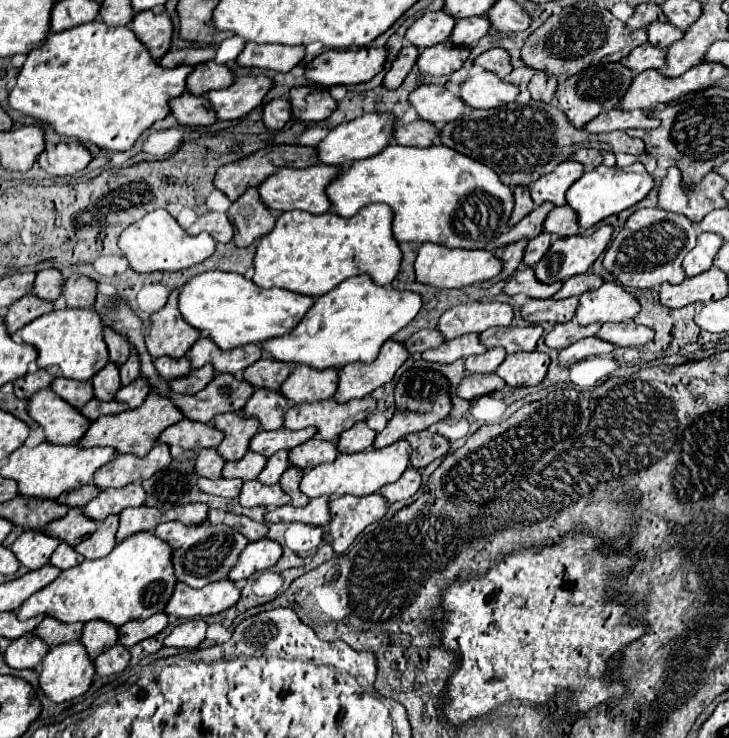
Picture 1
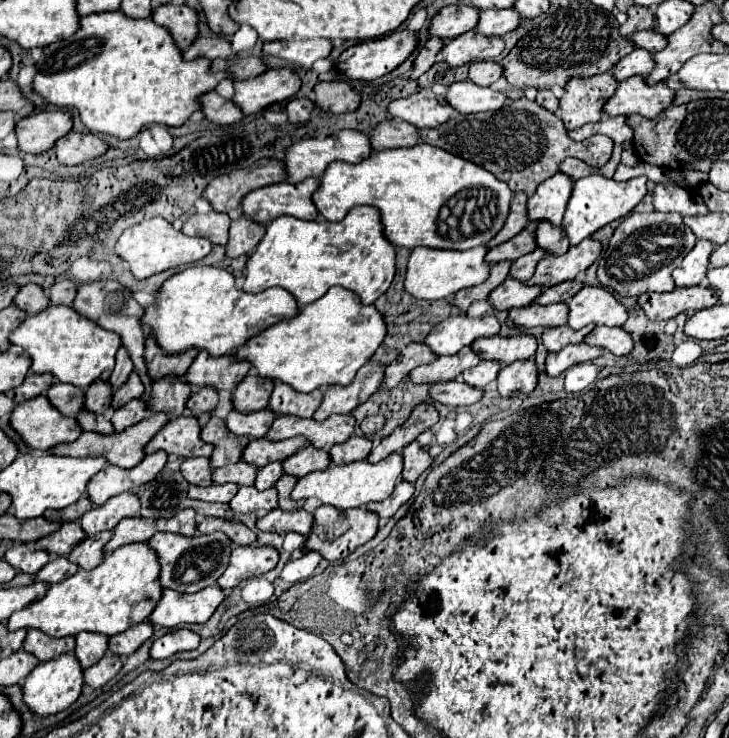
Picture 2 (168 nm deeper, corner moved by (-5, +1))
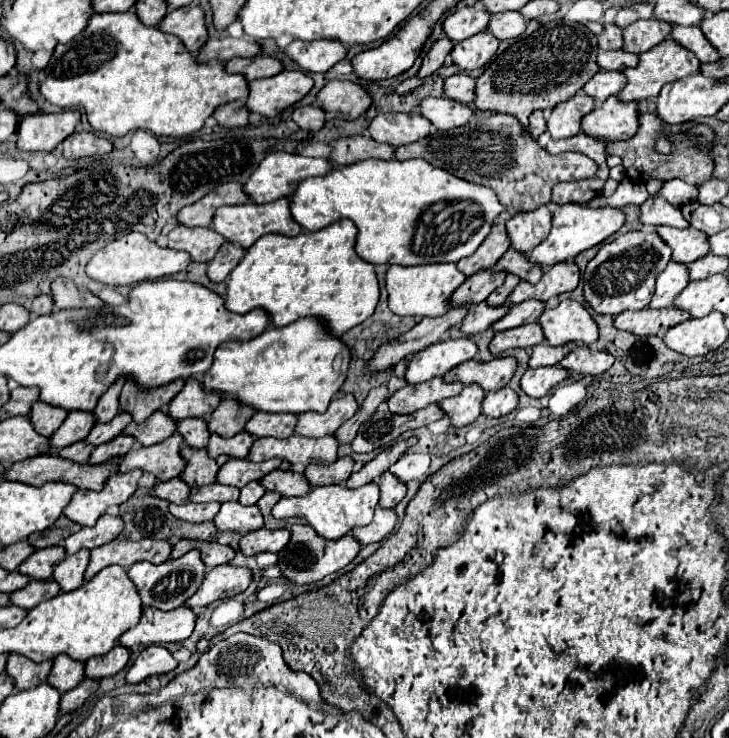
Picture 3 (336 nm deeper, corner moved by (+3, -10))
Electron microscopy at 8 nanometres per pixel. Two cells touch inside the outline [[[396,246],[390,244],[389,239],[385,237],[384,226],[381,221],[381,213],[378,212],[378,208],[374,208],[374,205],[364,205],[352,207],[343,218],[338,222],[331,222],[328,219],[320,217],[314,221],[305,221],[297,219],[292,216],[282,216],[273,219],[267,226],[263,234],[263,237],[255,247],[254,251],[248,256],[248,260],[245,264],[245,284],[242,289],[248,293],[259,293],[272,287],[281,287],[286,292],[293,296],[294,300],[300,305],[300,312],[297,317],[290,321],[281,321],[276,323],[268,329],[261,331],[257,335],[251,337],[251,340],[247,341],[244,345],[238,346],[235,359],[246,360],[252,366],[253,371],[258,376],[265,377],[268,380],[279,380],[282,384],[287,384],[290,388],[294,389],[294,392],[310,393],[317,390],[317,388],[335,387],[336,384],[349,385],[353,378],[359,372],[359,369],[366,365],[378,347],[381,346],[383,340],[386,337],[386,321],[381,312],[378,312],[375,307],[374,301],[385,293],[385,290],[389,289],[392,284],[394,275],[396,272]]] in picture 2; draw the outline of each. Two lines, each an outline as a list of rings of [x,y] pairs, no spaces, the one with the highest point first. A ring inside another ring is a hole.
[[[374,205],[352,207],[338,222],[322,217],[314,221],[277,217],[266,226],[259,245],[248,256],[242,289],[259,293],[281,287],[302,308],[323,297],[333,286],[340,286],[356,293],[362,304],[374,304],[393,282],[395,249],[385,237],[381,213]]]
[[[333,286],[323,297],[300,308],[299,315],[290,321],[281,321],[251,337],[244,345],[238,346],[235,359],[246,360],[258,376],[268,380],[279,380],[294,392],[310,393],[317,388],[349,385],[366,365],[386,337],[386,321],[375,304],[362,304],[358,296],[349,289]]]

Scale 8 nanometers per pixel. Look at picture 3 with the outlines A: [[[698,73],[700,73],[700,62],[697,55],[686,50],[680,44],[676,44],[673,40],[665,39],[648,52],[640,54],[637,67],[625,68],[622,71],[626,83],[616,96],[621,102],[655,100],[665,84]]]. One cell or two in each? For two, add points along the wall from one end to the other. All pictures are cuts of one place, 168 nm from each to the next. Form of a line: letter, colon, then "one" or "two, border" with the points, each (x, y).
A: one

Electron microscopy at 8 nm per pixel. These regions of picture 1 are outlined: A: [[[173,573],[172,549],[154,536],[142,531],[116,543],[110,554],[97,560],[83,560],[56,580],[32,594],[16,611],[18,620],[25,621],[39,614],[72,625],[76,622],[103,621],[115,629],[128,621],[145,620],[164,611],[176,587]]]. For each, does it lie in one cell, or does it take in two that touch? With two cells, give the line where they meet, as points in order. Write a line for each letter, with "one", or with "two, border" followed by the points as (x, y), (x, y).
A: one

